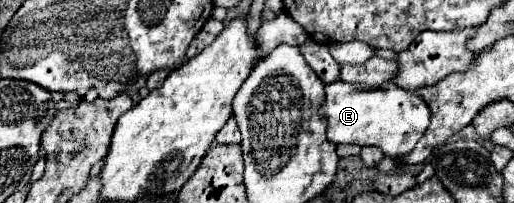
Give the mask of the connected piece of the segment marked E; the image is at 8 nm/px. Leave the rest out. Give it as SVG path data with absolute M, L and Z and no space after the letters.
M337 79L325 85L325 101L321 113L327 119L327 139L335 145L355 143L361 147L379 147L387 157L401 157L413 151L430 122L429 107L421 97L411 91L403 91L395 83L385 83L379 89L357 91L353 85Z

